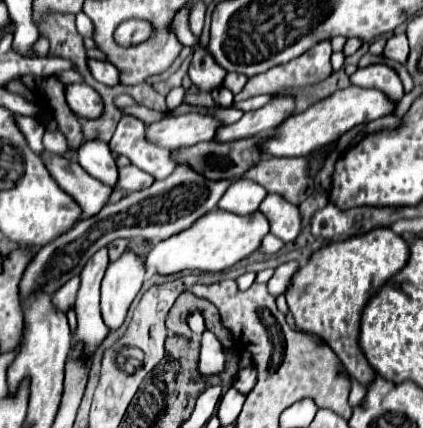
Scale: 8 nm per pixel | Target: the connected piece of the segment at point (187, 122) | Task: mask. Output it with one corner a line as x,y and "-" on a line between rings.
185,112
179,116
163,118
147,126
147,142
153,142
165,150
179,150
181,146
193,146
203,140
213,140
215,132
223,126
213,114

